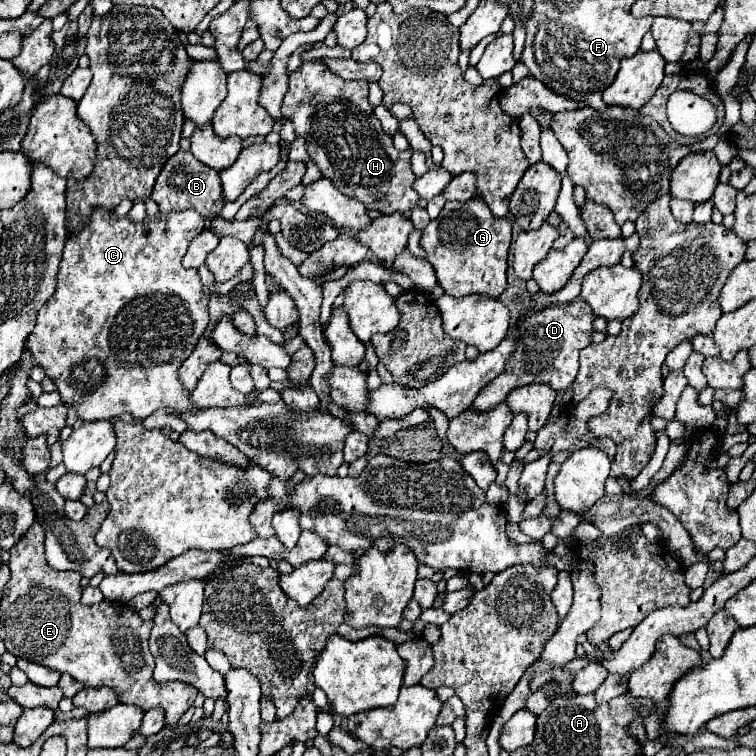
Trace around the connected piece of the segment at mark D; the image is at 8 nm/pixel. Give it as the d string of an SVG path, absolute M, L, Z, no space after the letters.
M575 300L571 304L553 304L537 310L537 314L521 312L517 320L517 330L519 330L519 338L515 342L517 348L509 356L505 370L497 378L493 378L481 390L481 394L477 394L477 398L473 400L473 408L487 412L497 404L505 402L507 394L517 386L535 384L535 382L543 382L557 392L559 390L565 392L577 376L579 352L591 344L591 334L595 332L593 320L595 314L589 310L589 304L583 300Z

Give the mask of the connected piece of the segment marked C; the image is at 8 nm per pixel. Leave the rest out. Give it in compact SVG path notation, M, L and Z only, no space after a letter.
M95 210L91 222L75 232L69 234L67 242L65 242L65 250L63 250L63 258L61 258L61 268L57 274L57 286L55 294L50 300L43 304L43 308L37 312L37 324L31 332L31 336L27 338L27 348L33 352L33 358L39 366L45 368L47 378L51 378L61 394L63 402L75 404L77 406L77 414L83 422L93 422L93 420L111 420L123 412L133 414L137 420L147 418L149 414L153 414L157 408L173 408L173 410L187 410L193 408L193 404L189 402L189 392L183 390L179 378L177 378L177 370L181 366L181 362L193 352L197 340L203 336L203 330L209 322L209 298L201 292L201 280L197 270L193 268L183 268L181 266L181 258L187 252L189 242L205 228L205 220L195 212L195 210L183 210L183 212L173 212L173 214L159 214L155 220L145 218L145 222L137 224L131 222L127 216L125 218L117 218L113 216L113 212L103 212L103 210Z

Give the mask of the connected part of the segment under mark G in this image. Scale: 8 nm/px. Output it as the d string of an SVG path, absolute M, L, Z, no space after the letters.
M481 198L467 202L447 202L441 214L427 224L421 236L421 246L427 252L427 262L435 268L441 288L453 298L467 294L483 294L499 298L507 284L507 252L511 244L511 222L495 218Z

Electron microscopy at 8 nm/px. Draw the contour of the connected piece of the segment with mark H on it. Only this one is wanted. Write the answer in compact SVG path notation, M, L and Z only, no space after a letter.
M319 60L303 62L291 76L289 76L289 90L281 104L281 114L289 118L295 126L295 134L305 138L307 150L311 160L319 166L321 174L333 182L335 188L339 188L343 194L359 200L369 210L379 210L381 214L403 214L405 218L411 218L411 212L419 200L417 192L413 192L411 184L415 182L415 174L409 166L411 152L399 152L393 146L393 138L383 132L381 122L373 116L373 106L367 100L369 88L367 82L347 82L343 78L337 78L333 72L329 72Z

